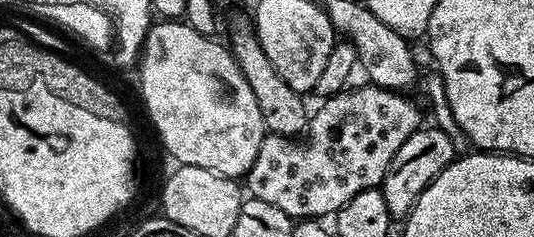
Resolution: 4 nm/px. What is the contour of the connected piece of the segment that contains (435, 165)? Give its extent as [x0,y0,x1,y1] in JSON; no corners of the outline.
[379,125,458,221]

